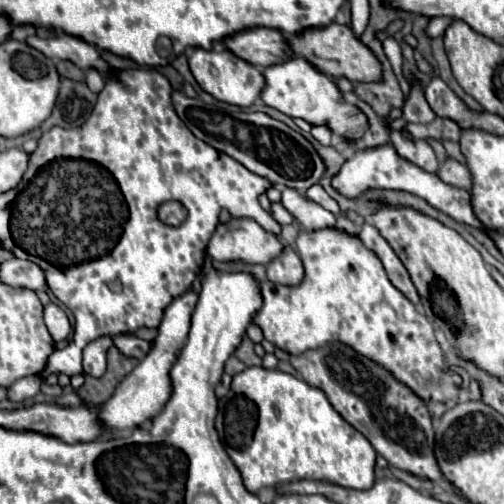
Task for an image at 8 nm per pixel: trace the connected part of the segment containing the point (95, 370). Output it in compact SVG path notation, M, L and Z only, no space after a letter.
M102 335L84 347L84 373L92 377L102 377L106 373L106 351L112 339L110 335Z

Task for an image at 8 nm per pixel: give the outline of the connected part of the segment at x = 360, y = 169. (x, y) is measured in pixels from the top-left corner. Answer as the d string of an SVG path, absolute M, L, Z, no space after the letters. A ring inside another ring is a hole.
M392 145L376 147L376 149L366 149L366 151L356 151L342 165L342 171L332 179L332 185L340 193L344 193L348 197L356 197L358 193L362 193L368 187L404 189L404 191L410 191L410 193L426 199L432 207L444 211L446 215L450 215L458 223L466 223L466 225L474 225L474 227L482 225L482 223L478 223L478 219L476 219L476 215L474 215L474 211L470 207L470 193L468 191L462 191L458 187L450 187L448 183L442 183L434 173L426 173L426 171L418 169L416 165L412 165L410 161L398 157Z

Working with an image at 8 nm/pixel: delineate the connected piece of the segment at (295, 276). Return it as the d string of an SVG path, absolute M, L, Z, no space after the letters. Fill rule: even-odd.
M284 245L282 253L266 265L266 275L272 283L280 285L298 285L302 281L302 261L292 245Z

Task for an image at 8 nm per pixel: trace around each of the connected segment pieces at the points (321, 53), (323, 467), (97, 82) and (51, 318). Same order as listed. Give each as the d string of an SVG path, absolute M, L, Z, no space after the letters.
M330 23L330 25L318 27L318 29L304 29L302 33L292 35L286 41L288 41L290 49L294 51L294 55L304 57L308 63L312 63L324 75L346 77L350 81L376 81L382 75L378 59L372 55L372 51L366 45L362 45L354 37L354 33L348 25Z
M246 367L244 371L236 373L232 377L230 391L226 397L224 417L217 415L215 428L218 435L224 435L224 449L242 473L244 485L250 493L258 495L264 487L278 487L300 479L326 481L360 491L374 485L376 451L370 441L340 417L340 413L330 405L322 389L316 389L290 373L264 367Z
M88 69L86 71L86 85L94 91L94 93L100 93L102 91L102 87L104 87L104 77L98 73L98 71L94 71L94 69Z
M48 303L44 307L44 323L54 341L64 341L72 329L66 313L56 303Z

